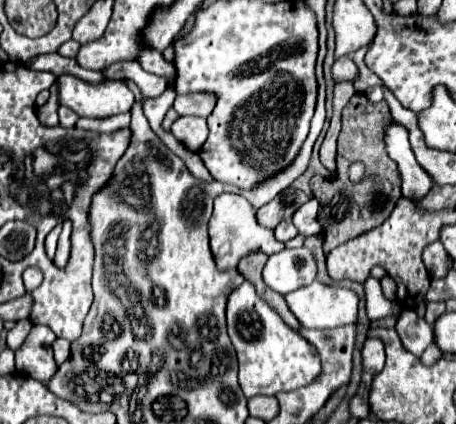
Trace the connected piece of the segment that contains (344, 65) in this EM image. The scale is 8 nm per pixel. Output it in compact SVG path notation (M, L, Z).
M341 57L333 65L335 81L353 81L357 77L357 67L351 57Z

